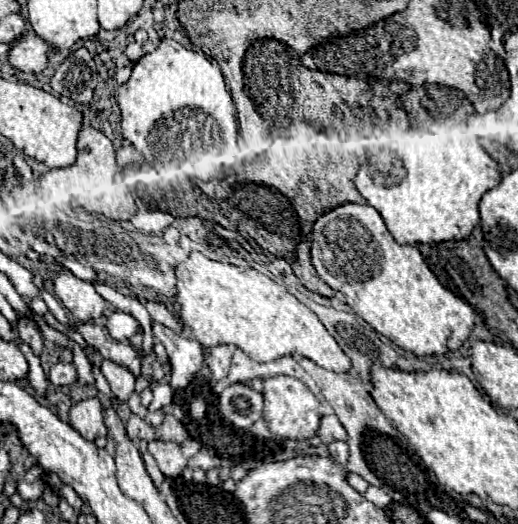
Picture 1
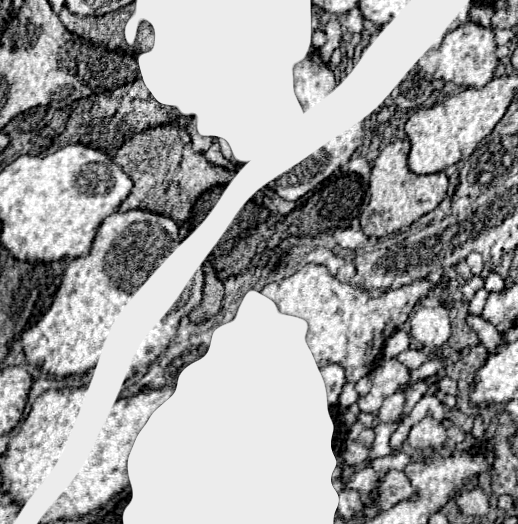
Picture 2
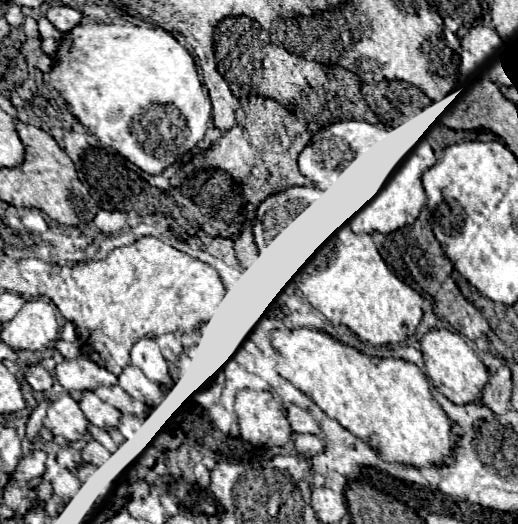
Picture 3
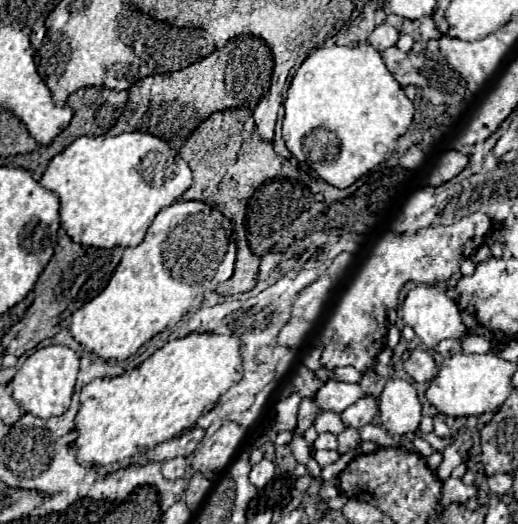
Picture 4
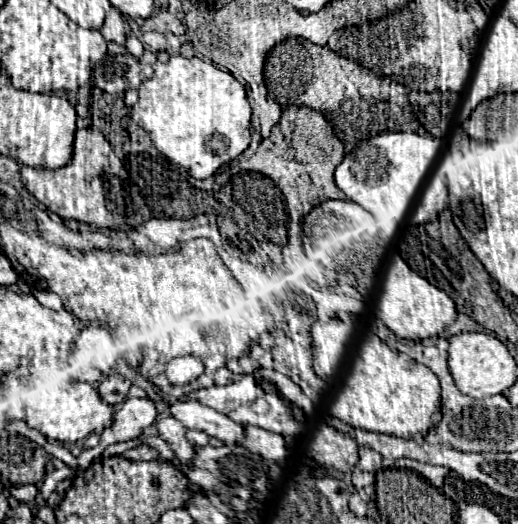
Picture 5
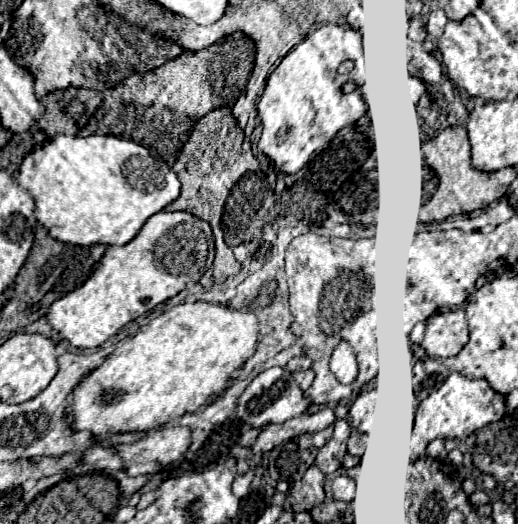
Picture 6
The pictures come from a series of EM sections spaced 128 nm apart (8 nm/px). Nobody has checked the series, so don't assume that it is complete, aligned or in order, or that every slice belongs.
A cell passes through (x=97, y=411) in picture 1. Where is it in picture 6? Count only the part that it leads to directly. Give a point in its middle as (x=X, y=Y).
(x=368, y=410)

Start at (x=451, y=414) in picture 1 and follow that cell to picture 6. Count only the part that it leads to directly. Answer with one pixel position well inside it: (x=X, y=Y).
(x=178, y=363)

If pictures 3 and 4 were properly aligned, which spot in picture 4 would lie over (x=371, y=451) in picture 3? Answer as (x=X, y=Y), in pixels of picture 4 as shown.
(x=134, y=467)

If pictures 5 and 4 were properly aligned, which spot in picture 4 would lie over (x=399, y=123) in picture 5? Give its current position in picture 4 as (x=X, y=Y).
(x=135, y=123)

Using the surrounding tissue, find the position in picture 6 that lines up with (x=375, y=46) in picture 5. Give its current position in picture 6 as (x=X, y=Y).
(x=136, y=51)

